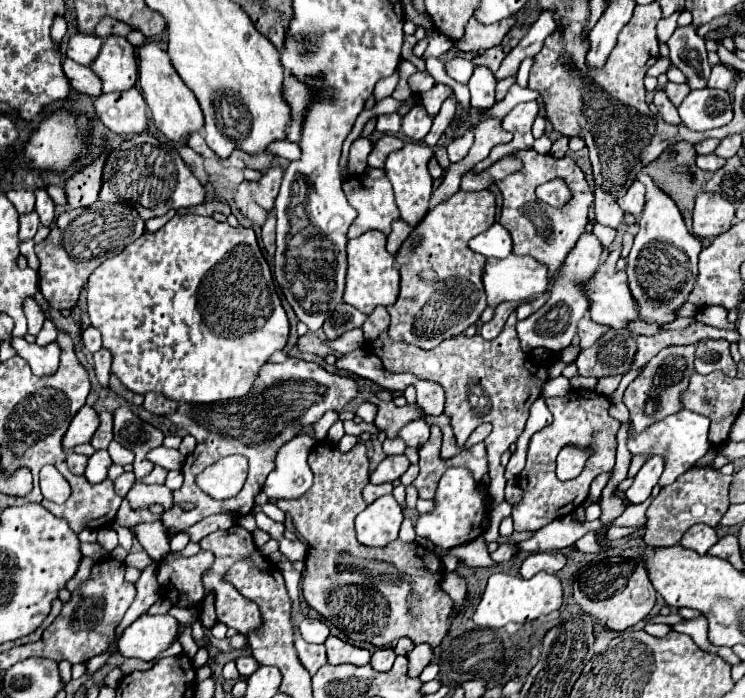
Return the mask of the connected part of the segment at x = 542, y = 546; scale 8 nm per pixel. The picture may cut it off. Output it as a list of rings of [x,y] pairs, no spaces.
[[[568,514],[550,522],[550,524],[540,528],[534,536],[526,542],[520,542],[522,552],[550,552],[550,550],[562,550],[572,546],[578,538],[582,538],[588,530],[602,530],[602,520],[594,522],[584,522],[576,524],[573,515]]]

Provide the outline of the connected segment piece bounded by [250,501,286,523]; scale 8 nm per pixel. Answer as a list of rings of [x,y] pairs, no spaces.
[[[271,501],[267,502],[263,505],[255,505],[252,509],[252,514],[255,516],[258,512],[264,512],[267,516],[269,516],[271,519],[284,523],[286,521],[286,515],[283,511],[281,511],[277,505],[274,503],[270,503]]]

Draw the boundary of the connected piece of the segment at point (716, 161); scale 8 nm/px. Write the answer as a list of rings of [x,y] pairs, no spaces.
[[[708,154],[708,156],[698,156],[698,158],[696,158],[696,164],[698,164],[698,168],[702,168],[702,170],[716,172],[718,168],[722,168],[722,166],[726,164],[726,160],[720,158],[720,156],[716,156],[716,154]]]

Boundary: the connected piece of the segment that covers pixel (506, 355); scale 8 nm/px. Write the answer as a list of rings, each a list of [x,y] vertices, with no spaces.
[[[512,312],[504,325],[504,330],[494,340],[484,340],[480,334],[466,338],[464,334],[444,340],[432,350],[422,350],[406,342],[392,342],[384,332],[380,338],[368,344],[370,352],[382,358],[384,368],[390,372],[410,372],[420,380],[434,380],[446,392],[446,414],[450,418],[452,430],[458,440],[466,440],[470,432],[482,422],[490,422],[494,430],[484,440],[490,466],[490,500],[488,512],[506,500],[504,488],[504,468],[500,466],[500,456],[518,440],[522,434],[528,410],[532,402],[540,396],[542,386],[548,382],[548,372],[542,368],[542,380],[536,378],[526,366],[524,352],[516,336],[516,314]]]

